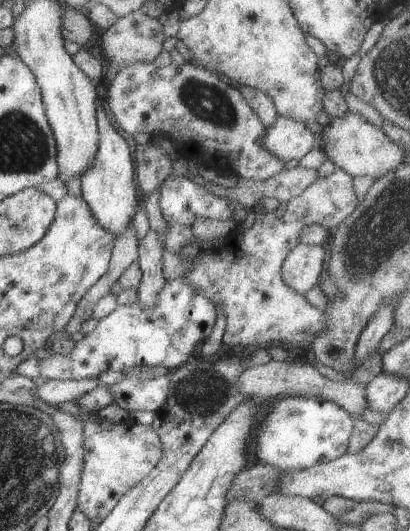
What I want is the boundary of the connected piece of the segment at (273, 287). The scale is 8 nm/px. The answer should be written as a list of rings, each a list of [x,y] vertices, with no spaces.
[[[336,170],[332,175],[318,178],[298,197],[290,199],[286,211],[258,214],[248,230],[239,222],[232,232],[208,243],[193,237],[191,245],[174,253],[180,258],[195,255],[191,268],[180,279],[212,301],[216,309],[224,311],[224,319],[227,319],[224,345],[241,345],[249,351],[267,349],[268,343],[281,346],[287,342],[311,344],[328,325],[321,309],[312,306],[305,294],[290,289],[284,283],[282,263],[300,243],[300,234],[308,229],[308,225],[316,223],[331,232],[356,209],[360,199],[354,191],[353,181],[352,175],[346,171]]]

